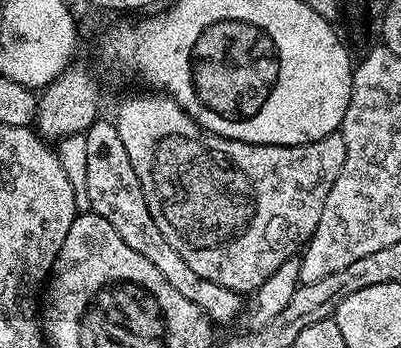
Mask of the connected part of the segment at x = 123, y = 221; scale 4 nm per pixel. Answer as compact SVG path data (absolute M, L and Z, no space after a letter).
M99 120L93 122L85 132L86 143L88 144L88 200L90 210L95 214L104 216L112 228L116 228L120 240L128 244L128 248L140 252L156 269L164 275L164 280L180 292L180 296L188 296L196 308L200 308L210 318L211 323L230 322L238 313L244 310L243 295L232 288L224 288L220 284L212 284L212 280L204 280L184 264L180 252L164 240L164 232L156 228L152 216L146 207L144 192L140 188L140 180L132 168L132 160L128 160L128 152L124 149L124 140L120 140L120 132L113 121L105 122Z

